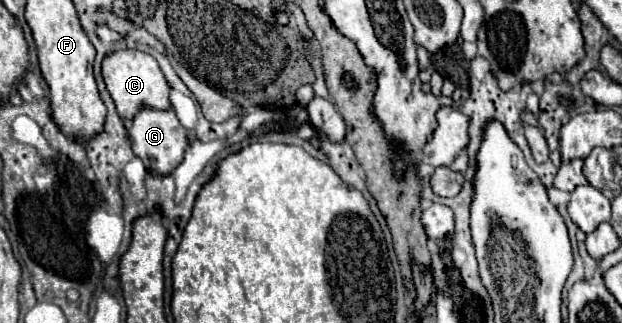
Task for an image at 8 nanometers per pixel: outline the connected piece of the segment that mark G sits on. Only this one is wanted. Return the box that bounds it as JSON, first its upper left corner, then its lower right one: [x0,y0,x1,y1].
[128,109,198,175]

